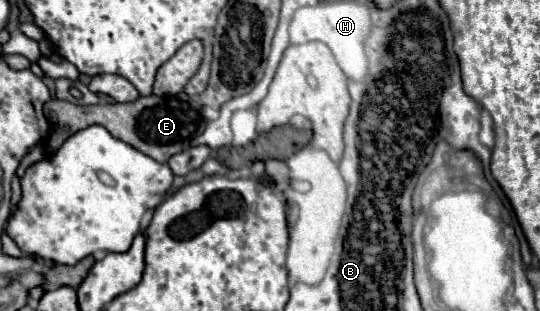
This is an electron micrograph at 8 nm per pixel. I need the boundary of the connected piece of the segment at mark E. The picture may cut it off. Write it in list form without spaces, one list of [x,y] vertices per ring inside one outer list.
[[[150,94],[146,98],[140,96],[138,100],[128,104],[98,104],[98,106],[76,106],[66,100],[54,98],[44,104],[44,114],[48,114],[48,120],[52,122],[52,130],[46,140],[50,154],[54,154],[66,142],[66,138],[76,134],[78,130],[84,130],[86,126],[92,124],[100,124],[114,138],[130,144],[132,148],[154,158],[156,162],[166,164],[174,154],[188,150],[192,140],[204,130],[202,106],[196,102],[196,98],[190,98],[186,94],[178,96]]]

